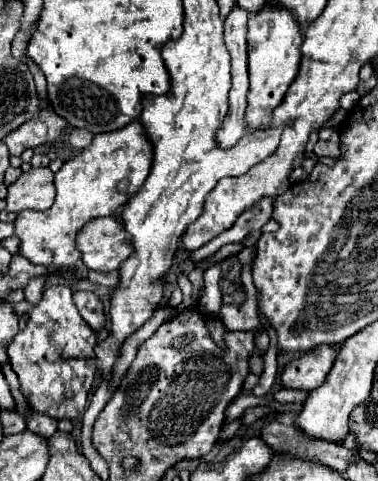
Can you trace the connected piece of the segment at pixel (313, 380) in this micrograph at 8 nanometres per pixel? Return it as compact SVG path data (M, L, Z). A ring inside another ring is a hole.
M318 346L304 356L292 360L282 372L282 384L290 390L314 390L328 376L336 352L330 346Z

